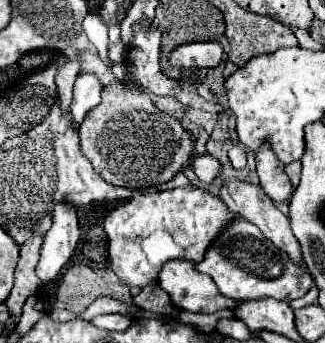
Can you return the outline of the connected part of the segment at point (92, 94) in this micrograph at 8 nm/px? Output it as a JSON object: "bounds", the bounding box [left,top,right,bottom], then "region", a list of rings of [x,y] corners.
{"bounds":[71,72,103,128],"region":[[[83,72],[77,76],[77,82],[73,88],[73,104],[71,104],[73,128],[79,128],[87,112],[101,102],[101,90],[103,90],[103,84],[95,74]]]}

